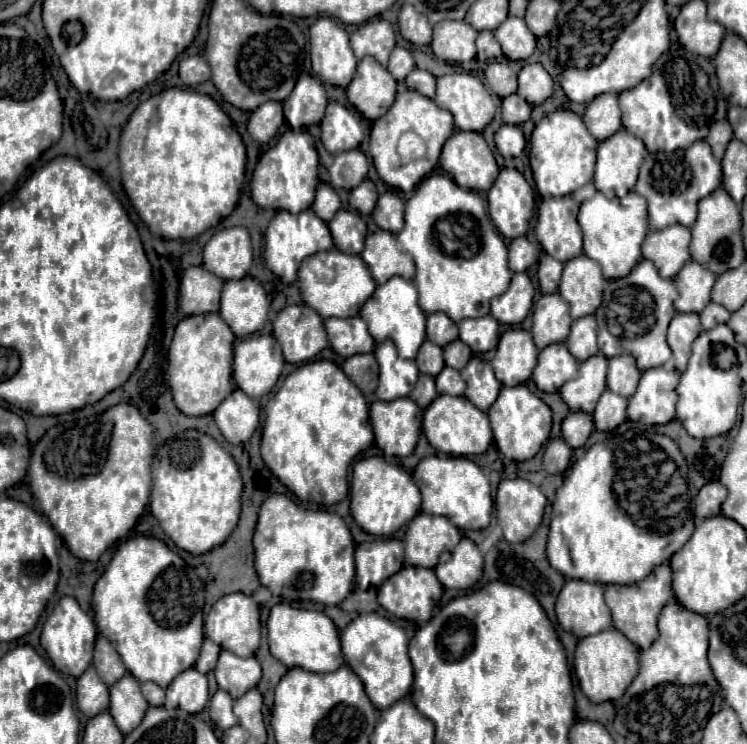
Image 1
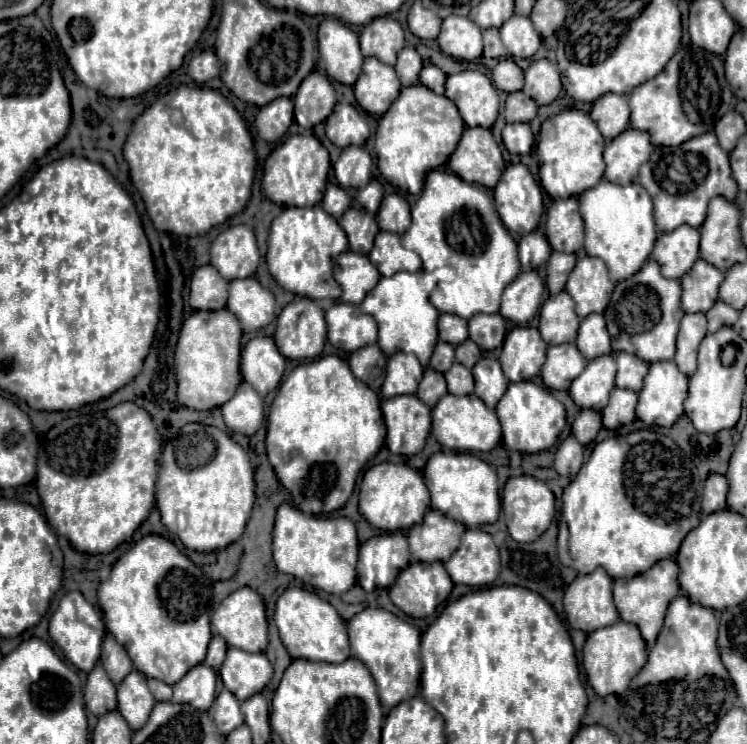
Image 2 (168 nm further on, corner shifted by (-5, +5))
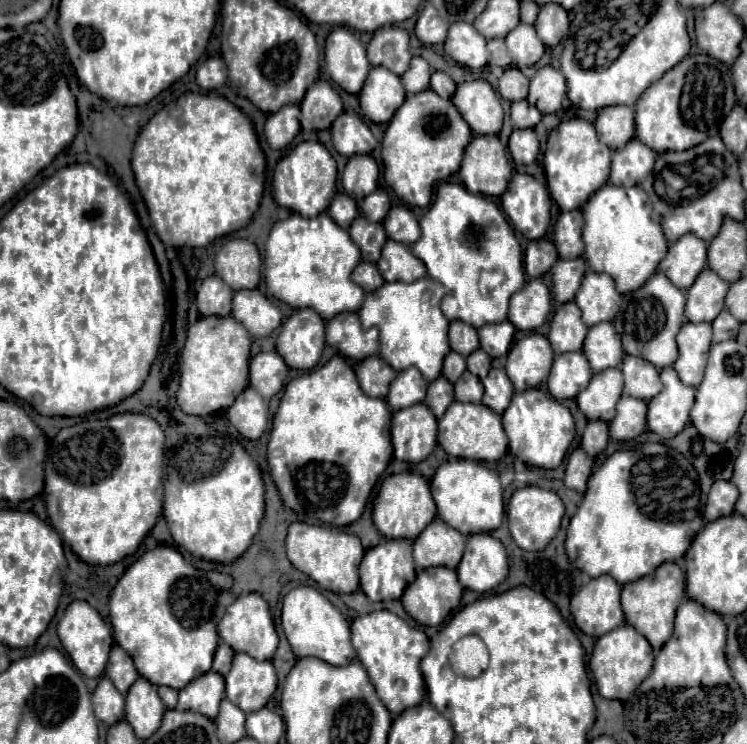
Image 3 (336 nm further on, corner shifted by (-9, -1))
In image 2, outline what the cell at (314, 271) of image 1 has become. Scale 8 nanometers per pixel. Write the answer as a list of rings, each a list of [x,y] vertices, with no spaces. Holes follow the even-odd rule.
[[[348,250],[334,258],[334,280],[342,290],[338,302],[360,304],[362,296],[366,296],[366,292],[378,284],[380,272],[374,268],[374,264],[370,264],[368,256]]]

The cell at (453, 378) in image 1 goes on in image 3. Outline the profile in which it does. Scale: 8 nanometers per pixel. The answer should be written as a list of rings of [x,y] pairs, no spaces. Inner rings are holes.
[[[470,372],[462,374],[462,378],[458,378],[454,388],[456,388],[458,402],[480,402],[482,394],[484,394],[484,386],[482,386],[480,378]]]

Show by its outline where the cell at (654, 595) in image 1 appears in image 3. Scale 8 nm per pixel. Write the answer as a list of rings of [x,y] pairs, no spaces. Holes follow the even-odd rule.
[[[666,562],[658,566],[654,574],[640,578],[636,582],[630,582],[622,588],[622,608],[626,614],[626,622],[634,626],[642,636],[646,636],[654,652],[658,652],[674,632],[674,614],[676,614],[676,608],[682,604],[684,596],[686,596],[684,572],[680,570],[678,564]]]

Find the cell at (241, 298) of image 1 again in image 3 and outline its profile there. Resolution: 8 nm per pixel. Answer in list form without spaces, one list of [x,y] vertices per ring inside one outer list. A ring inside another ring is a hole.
[[[238,290],[234,294],[232,316],[246,326],[252,338],[270,336],[282,320],[280,310],[258,290]]]

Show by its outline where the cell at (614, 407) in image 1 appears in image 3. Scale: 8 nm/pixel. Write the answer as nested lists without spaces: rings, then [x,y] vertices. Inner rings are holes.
[[[622,396],[614,422],[610,422],[610,438],[616,442],[628,442],[638,438],[646,430],[646,410],[646,402]]]

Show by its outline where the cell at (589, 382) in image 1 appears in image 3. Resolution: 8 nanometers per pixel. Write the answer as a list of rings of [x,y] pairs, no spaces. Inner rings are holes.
[[[604,370],[602,374],[594,374],[586,390],[578,394],[578,406],[588,420],[610,422],[616,414],[616,402],[622,396],[622,370]]]

